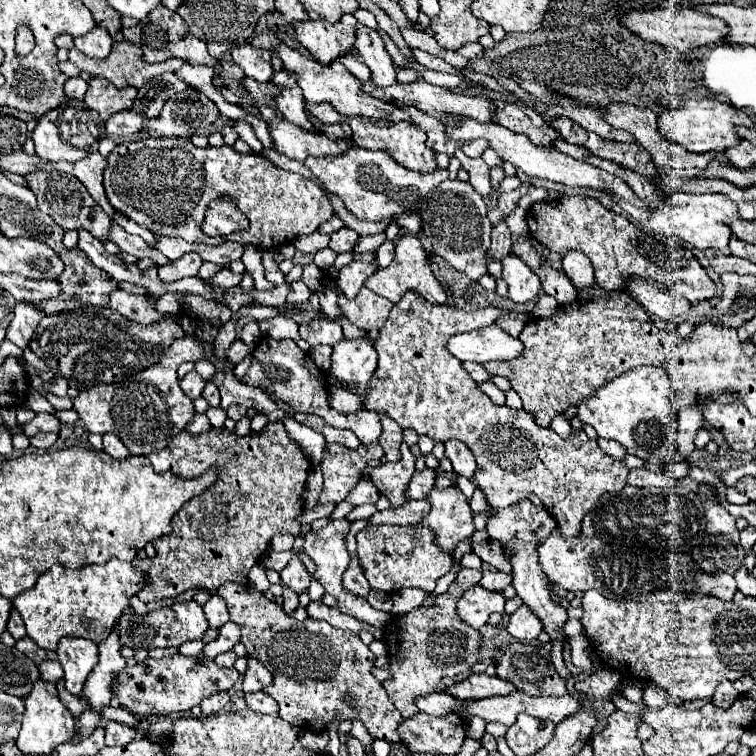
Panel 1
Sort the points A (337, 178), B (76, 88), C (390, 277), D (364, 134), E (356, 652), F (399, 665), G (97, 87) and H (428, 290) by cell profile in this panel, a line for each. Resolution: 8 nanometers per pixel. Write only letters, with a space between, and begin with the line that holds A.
A
B
C H
D
E
F
G

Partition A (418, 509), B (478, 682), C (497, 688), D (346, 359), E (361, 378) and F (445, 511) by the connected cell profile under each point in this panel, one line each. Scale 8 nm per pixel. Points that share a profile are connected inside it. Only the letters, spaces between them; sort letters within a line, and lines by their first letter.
A
B C
D E
F

